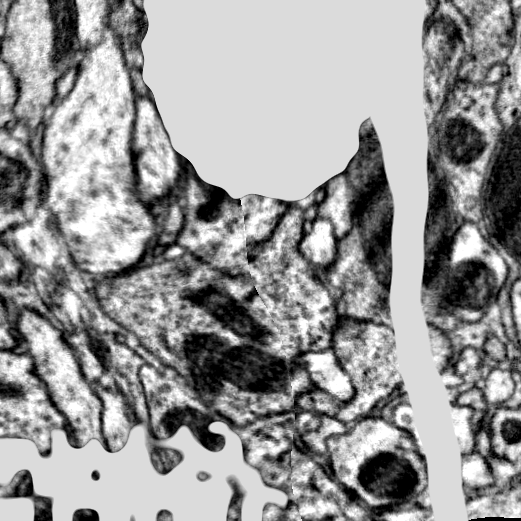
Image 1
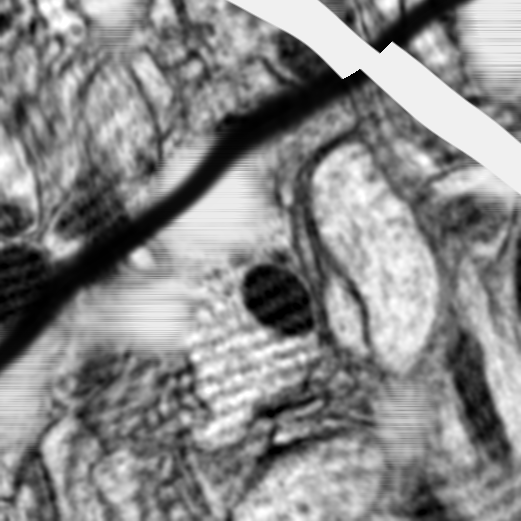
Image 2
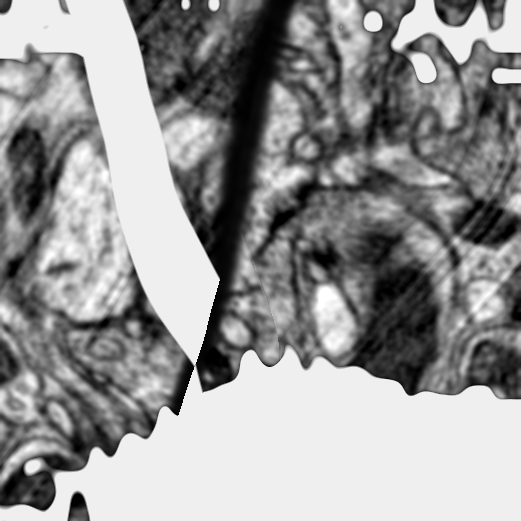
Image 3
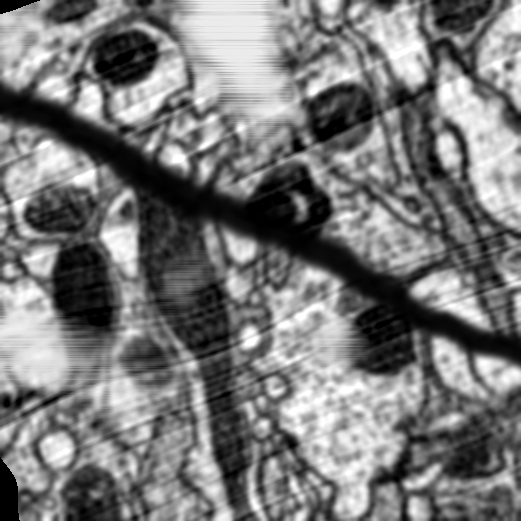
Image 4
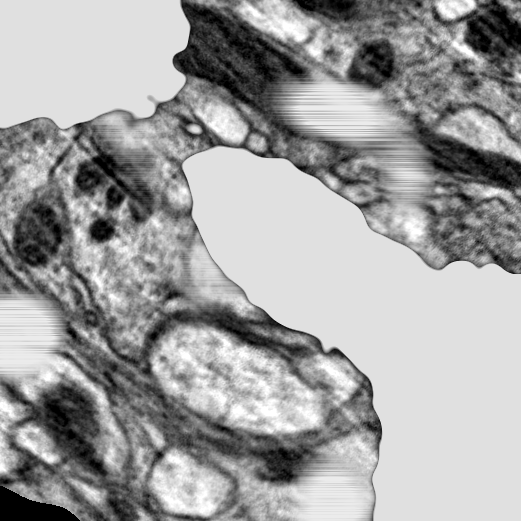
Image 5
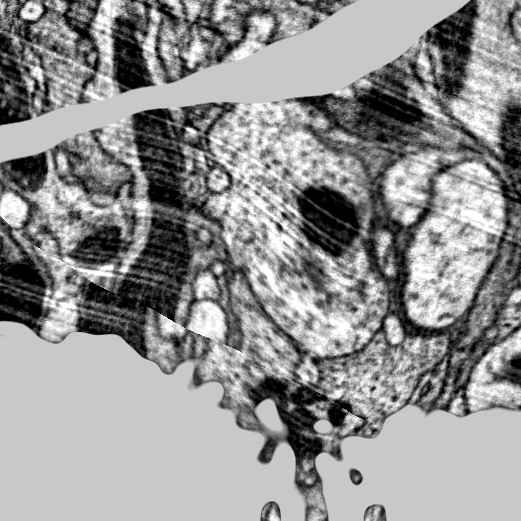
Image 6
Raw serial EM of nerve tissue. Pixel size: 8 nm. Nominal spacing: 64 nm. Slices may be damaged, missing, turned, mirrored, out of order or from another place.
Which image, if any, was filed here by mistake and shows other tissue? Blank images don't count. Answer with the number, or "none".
none

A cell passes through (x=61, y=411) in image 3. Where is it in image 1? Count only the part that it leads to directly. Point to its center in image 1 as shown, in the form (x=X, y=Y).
(x=92, y=368)

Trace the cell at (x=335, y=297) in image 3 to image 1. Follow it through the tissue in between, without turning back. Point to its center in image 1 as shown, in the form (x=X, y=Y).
(x=321, y=246)

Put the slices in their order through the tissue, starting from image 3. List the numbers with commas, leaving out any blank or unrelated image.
3, 5, 6, 4, 2, 1

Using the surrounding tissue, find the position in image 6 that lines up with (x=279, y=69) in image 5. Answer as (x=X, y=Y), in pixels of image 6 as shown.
(x=101, y=300)

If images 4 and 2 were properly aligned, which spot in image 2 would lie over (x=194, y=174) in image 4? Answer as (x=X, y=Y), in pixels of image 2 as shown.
(x=163, y=83)

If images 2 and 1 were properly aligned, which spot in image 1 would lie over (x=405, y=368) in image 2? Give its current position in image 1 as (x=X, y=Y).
(x=108, y=67)

